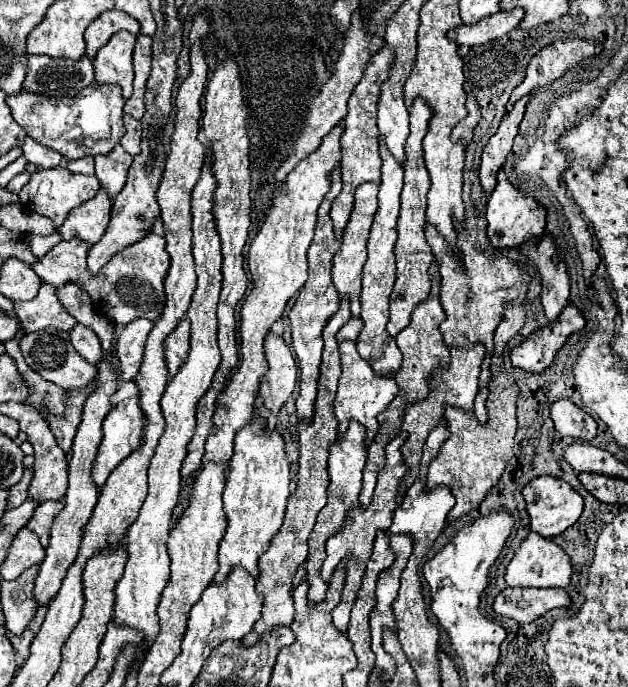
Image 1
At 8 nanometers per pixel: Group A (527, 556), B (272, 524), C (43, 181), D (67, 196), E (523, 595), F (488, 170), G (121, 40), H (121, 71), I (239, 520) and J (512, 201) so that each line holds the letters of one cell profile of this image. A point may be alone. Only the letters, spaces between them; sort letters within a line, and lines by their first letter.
A
B I
C D
E
F
G H
J

